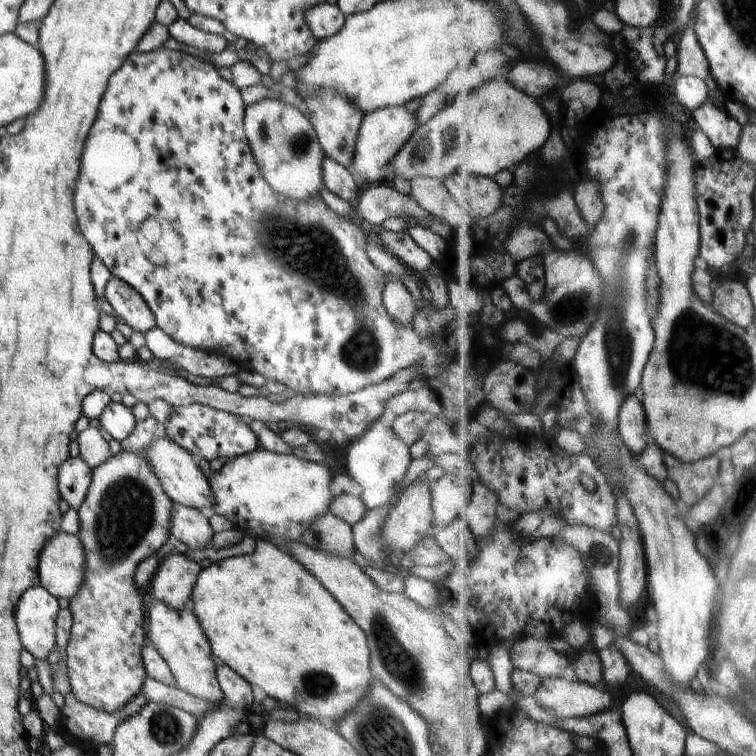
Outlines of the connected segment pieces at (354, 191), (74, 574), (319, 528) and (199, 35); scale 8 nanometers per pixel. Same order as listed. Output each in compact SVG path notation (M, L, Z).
M325 157L322 160L322 178L324 179L324 186L342 198L353 204L360 194L360 188L356 185L352 174L347 168L338 164L336 160Z
M59 531L44 544L38 562L40 585L58 600L72 600L78 594L84 570L86 552L79 537Z
M324 514L304 532L301 541L320 552L353 560L356 548L351 526L333 514Z
M178 18L167 26L167 29L169 36L179 43L188 44L192 48L198 48L198 50L204 50L210 54L226 50L226 46L229 44L223 35L204 32L190 25L186 19Z

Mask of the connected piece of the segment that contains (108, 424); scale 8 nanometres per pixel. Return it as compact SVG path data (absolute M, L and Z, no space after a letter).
M114 401L108 402L108 406L98 416L98 422L98 427L109 439L119 442L124 442L132 434L137 423L131 408Z

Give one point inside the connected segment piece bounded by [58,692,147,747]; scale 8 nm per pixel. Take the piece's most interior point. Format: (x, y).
(79, 722)

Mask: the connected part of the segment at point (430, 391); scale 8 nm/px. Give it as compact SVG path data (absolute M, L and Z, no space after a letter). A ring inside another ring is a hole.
M422 386L418 390L405 390L398 396L386 400L386 410L390 416L397 416L408 411L427 414L444 414L437 391L429 386Z

